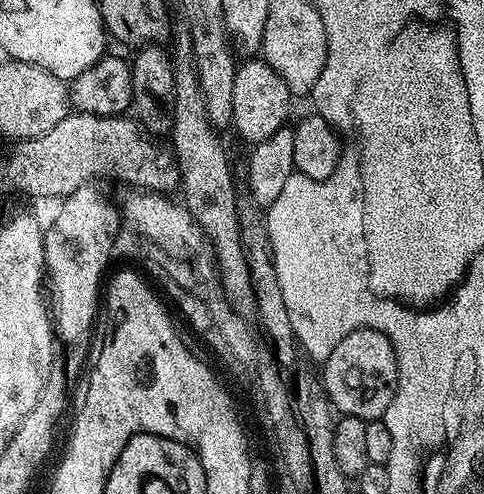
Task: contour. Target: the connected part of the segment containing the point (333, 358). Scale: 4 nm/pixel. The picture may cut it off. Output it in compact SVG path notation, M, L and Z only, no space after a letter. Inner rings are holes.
M355 328L331 345L322 367L324 393L337 413L367 421L381 419L386 414L400 378L394 346L386 334L376 328Z

